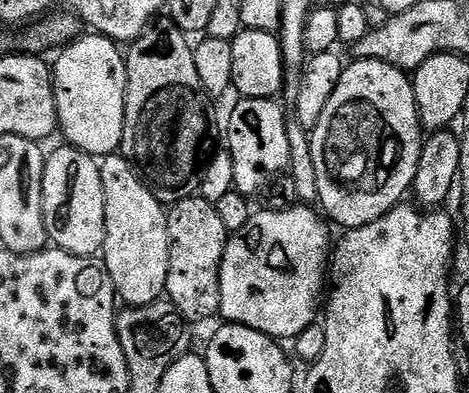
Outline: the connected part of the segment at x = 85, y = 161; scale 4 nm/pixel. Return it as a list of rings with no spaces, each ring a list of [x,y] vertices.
[[[68,145],[48,152],[43,169],[43,217],[54,248],[86,257],[96,256],[96,251],[98,254],[104,248],[105,198],[101,169],[94,156]]]

